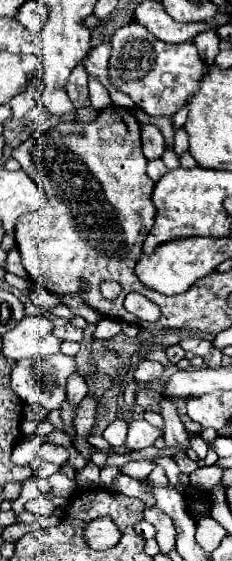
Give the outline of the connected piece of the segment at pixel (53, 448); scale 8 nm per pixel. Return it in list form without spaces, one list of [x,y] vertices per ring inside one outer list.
[[[47,442],[47,444],[43,444],[39,448],[37,456],[43,458],[43,460],[47,460],[47,462],[55,462],[55,464],[63,466],[69,460],[69,450],[65,446],[57,446],[57,444],[49,444]]]

